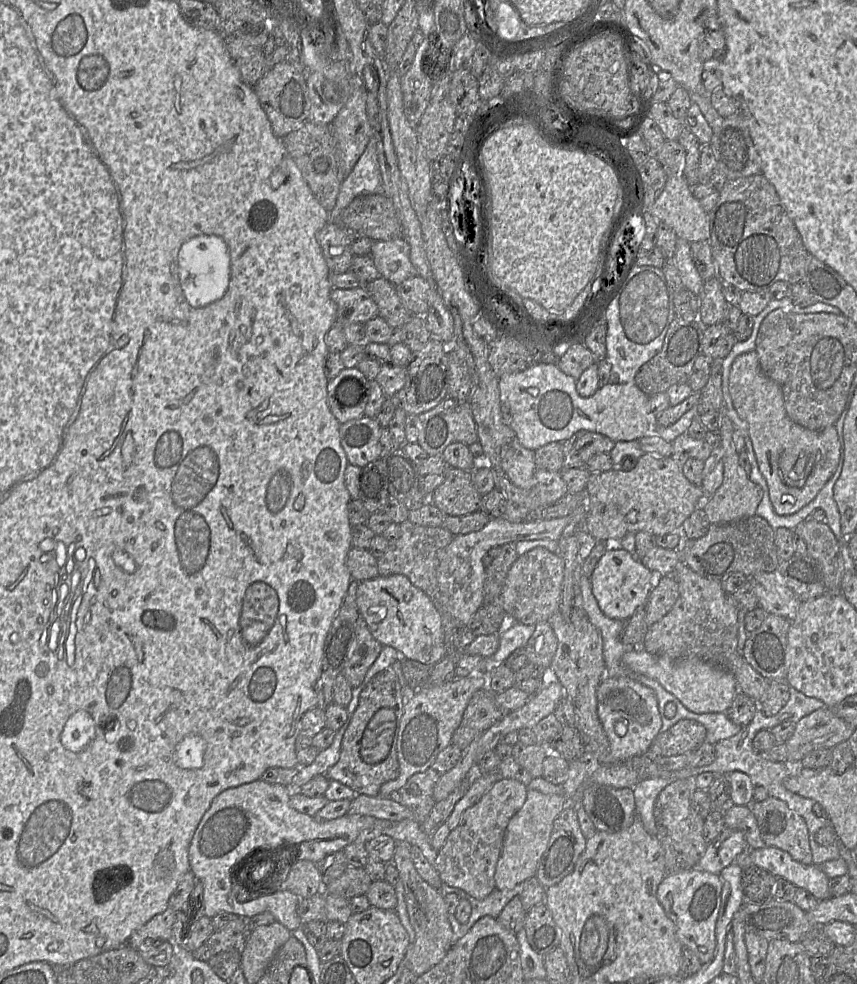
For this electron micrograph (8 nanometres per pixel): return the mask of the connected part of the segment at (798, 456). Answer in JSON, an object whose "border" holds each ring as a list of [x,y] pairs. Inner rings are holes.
{"border":[[[755,350],[741,354],[733,361],[729,392],[738,416],[747,423],[758,467],[767,482],[774,511],[780,516],[793,515],[817,496],[837,469],[841,447],[835,425],[821,431],[811,431],[793,422],[786,413],[781,387],[763,373]]]}

